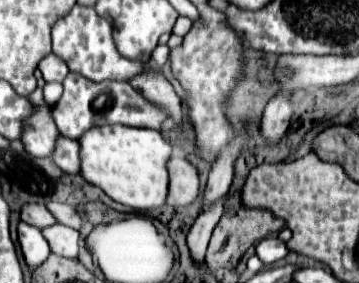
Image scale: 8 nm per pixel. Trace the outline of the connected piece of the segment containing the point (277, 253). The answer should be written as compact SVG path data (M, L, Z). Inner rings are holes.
M268 237L256 245L256 255L260 257L262 263L272 265L272 263L276 263L288 255L288 247L278 237Z

